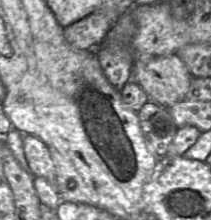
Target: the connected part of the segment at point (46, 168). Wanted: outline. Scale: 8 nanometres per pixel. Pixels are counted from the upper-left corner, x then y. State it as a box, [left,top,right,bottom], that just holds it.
[23,134,55,188]

